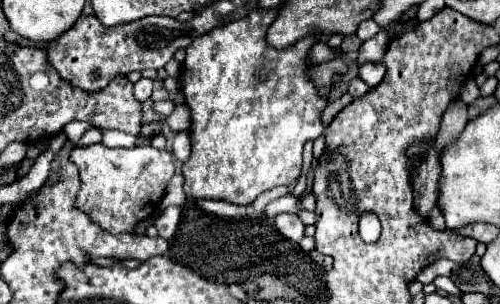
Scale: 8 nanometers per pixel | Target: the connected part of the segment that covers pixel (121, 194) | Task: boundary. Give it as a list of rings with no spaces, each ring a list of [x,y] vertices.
[[[92,144],[88,148],[74,148],[70,154],[70,160],[78,166],[80,170],[80,182],[82,188],[76,198],[76,206],[84,210],[92,222],[96,222],[102,230],[110,234],[120,234],[120,232],[134,232],[134,226],[148,218],[160,204],[166,184],[174,176],[174,162],[172,154],[168,150],[156,150],[150,144],[144,146],[134,146],[134,148],[106,148],[104,144]]]

